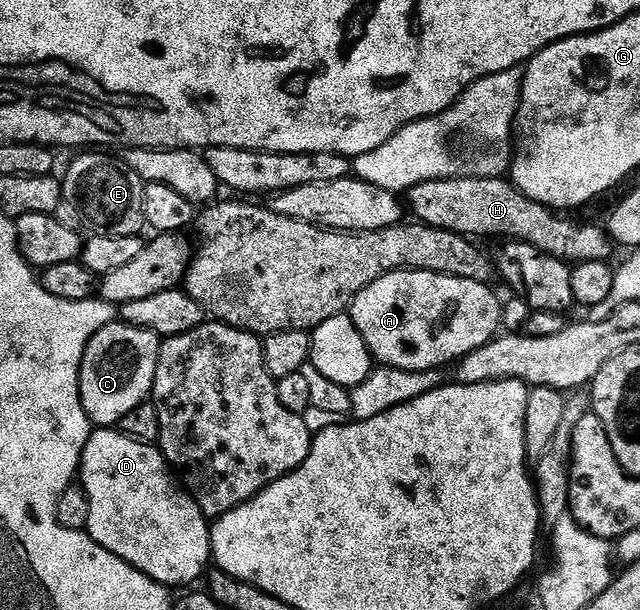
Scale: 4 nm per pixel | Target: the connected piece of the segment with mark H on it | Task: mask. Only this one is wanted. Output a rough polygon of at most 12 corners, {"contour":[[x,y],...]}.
{"contour":[[503,176],[407,189],[418,223],[524,240],[572,265],[612,259],[600,225],[566,220]]}

